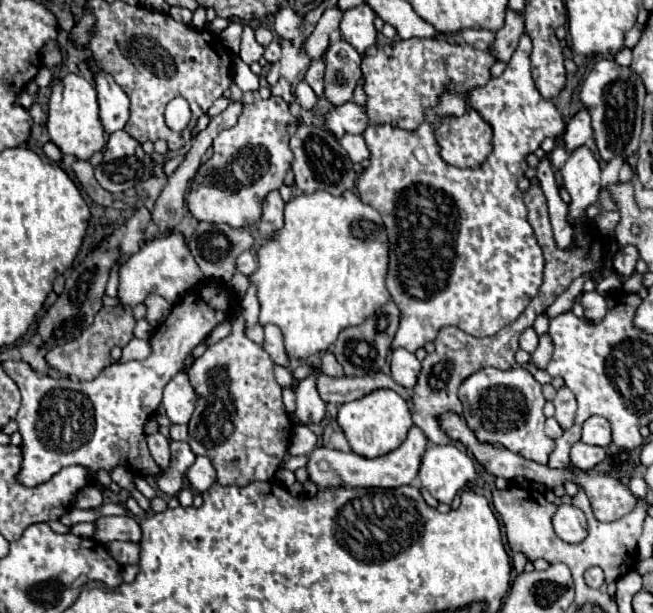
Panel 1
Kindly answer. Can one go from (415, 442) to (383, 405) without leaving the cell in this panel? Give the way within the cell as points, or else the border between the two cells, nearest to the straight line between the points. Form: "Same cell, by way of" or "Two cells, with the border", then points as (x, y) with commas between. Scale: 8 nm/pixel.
Two cells, with the border (351, 451), (365, 458), (378, 458), (379, 456), (389, 454), (389, 452), (393, 452), (393, 450), (401, 446), (407, 437), (408, 431), (414, 425)

